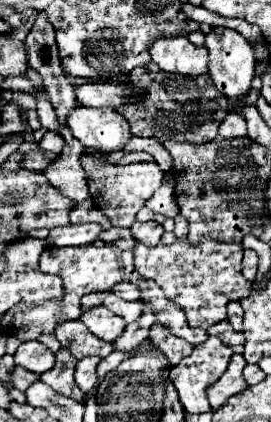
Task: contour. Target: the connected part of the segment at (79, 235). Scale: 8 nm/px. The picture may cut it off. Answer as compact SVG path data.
M84 223L84 225L66 225L66 227L56 227L48 235L48 245L86 245L94 243L98 235L102 233L102 225L98 223Z

